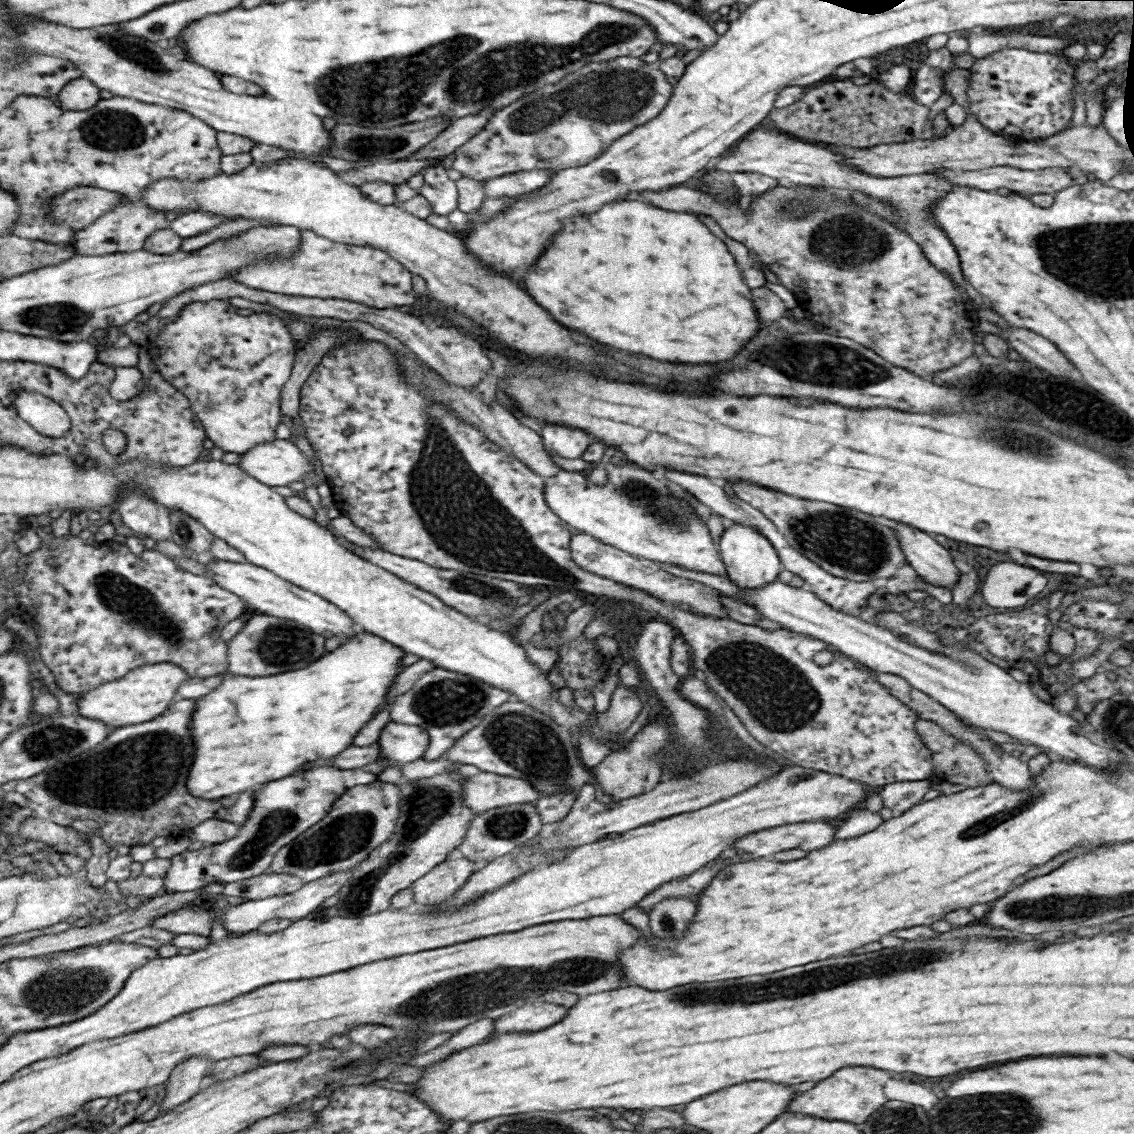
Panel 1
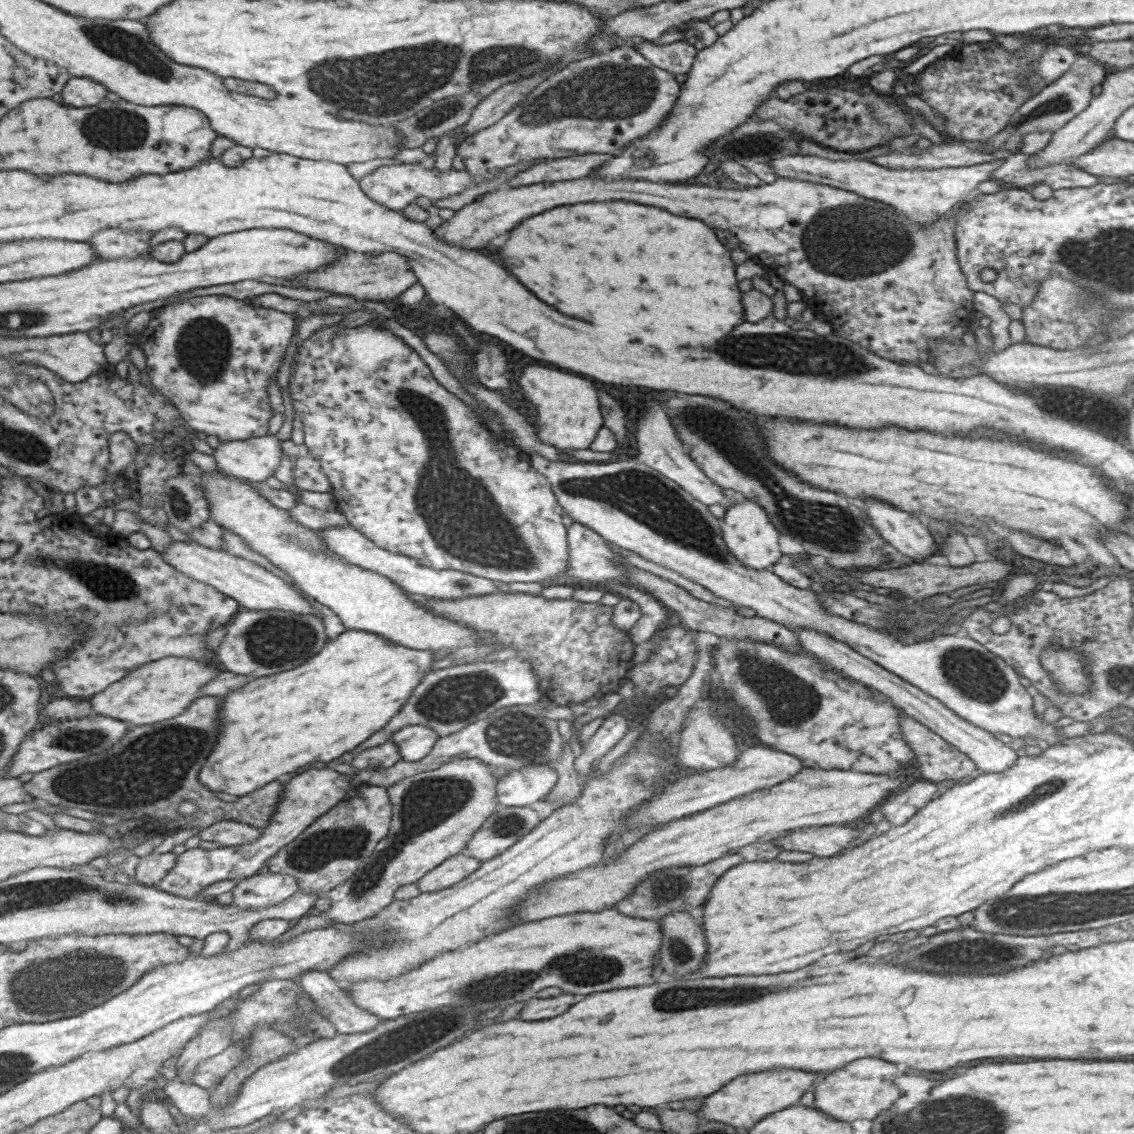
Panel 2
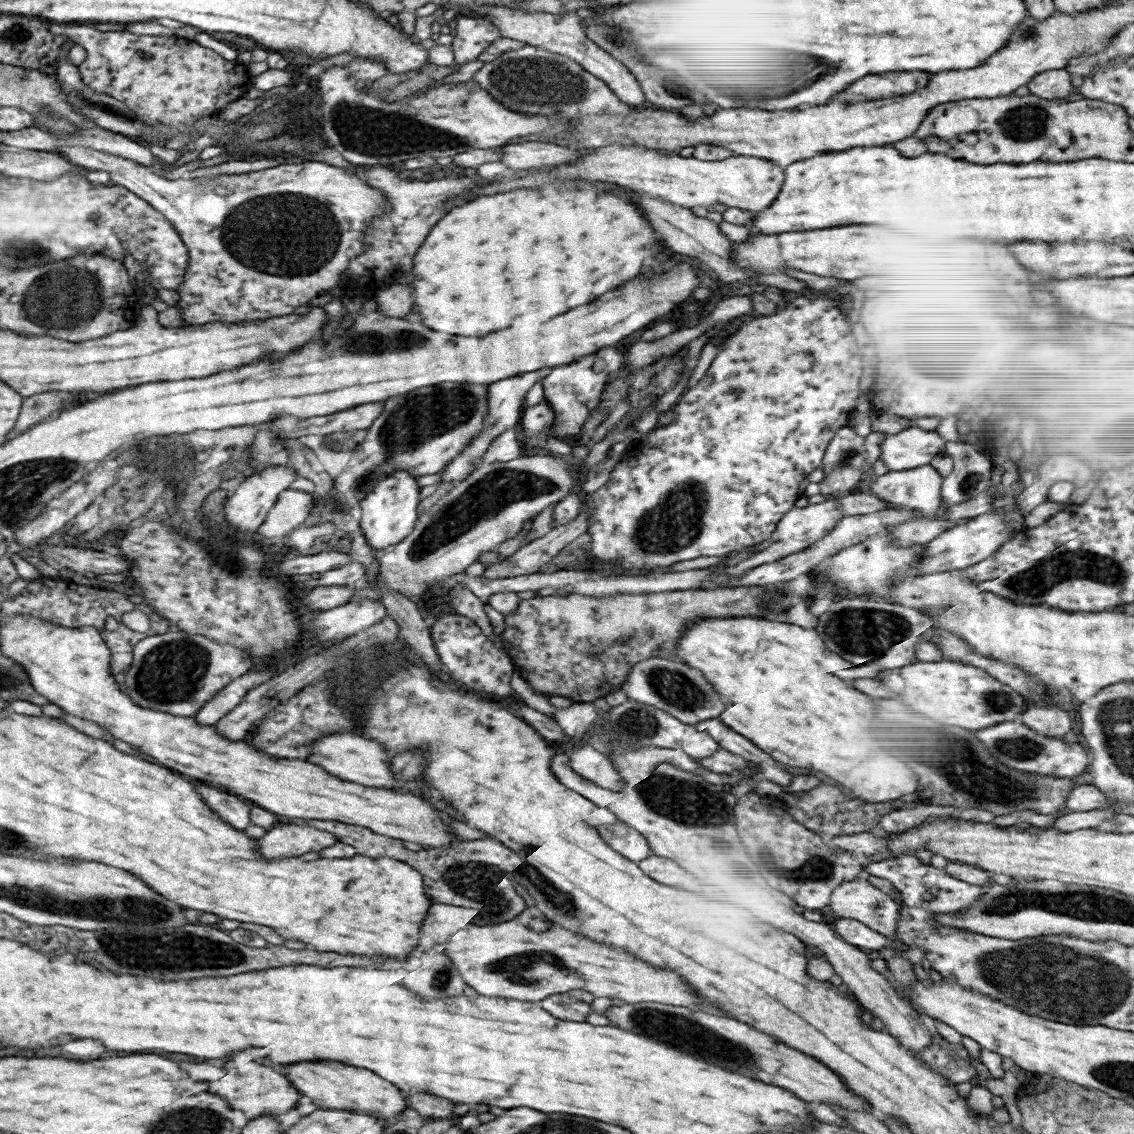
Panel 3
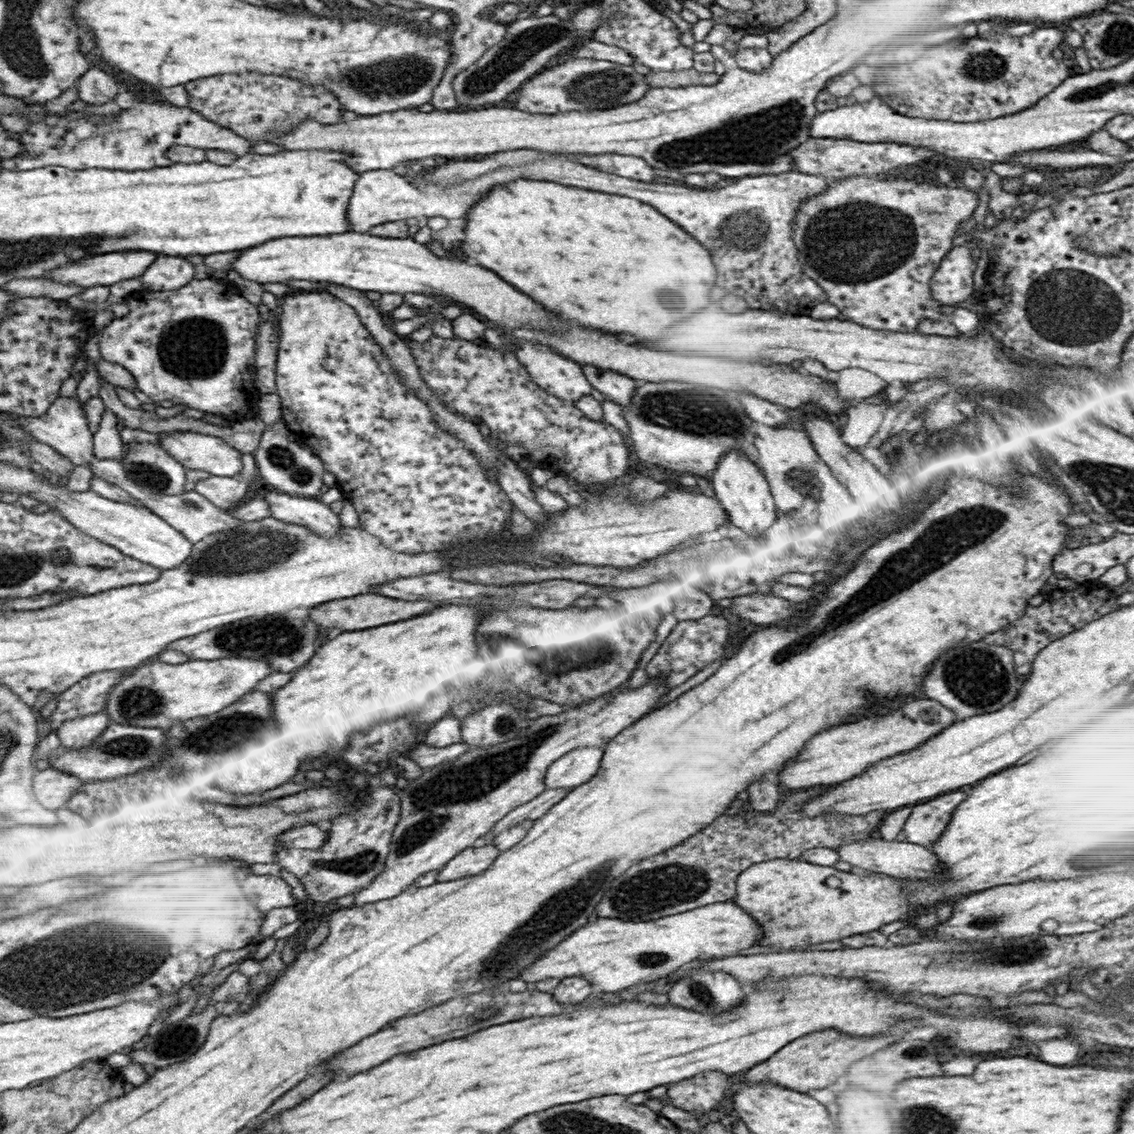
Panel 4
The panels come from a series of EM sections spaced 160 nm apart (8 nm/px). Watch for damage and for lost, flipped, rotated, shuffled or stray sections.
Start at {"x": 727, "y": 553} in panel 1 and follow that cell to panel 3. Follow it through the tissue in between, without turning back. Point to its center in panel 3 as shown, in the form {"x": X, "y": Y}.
{"x": 389, "y": 514}

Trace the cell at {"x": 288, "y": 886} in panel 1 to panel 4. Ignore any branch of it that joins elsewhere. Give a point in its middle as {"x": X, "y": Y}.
{"x": 269, "y": 892}

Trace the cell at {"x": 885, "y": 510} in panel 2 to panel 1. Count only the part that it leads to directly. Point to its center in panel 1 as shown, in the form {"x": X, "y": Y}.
{"x": 930, "y": 561}

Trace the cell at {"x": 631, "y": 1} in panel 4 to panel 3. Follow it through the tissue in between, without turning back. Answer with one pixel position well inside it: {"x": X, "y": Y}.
{"x": 474, "y": 35}

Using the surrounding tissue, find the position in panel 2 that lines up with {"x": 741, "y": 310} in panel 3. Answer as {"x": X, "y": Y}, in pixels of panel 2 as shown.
{"x": 401, "y": 316}

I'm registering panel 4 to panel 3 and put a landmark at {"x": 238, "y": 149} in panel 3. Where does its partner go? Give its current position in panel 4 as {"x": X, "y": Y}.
{"x": 898, "y": 158}

